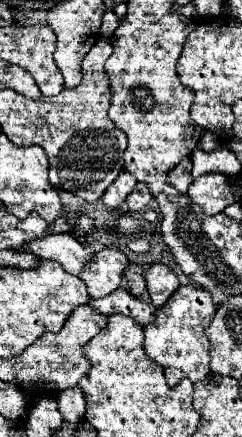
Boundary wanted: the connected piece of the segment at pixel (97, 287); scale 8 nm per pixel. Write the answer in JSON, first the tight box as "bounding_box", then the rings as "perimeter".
{"bounding_box":[80,245,128,297],"perimeter":[[[114,245],[104,247],[96,253],[96,261],[80,273],[80,279],[84,279],[90,297],[104,297],[112,293],[112,289],[118,289],[124,279],[124,271],[128,267],[128,257]]]}

